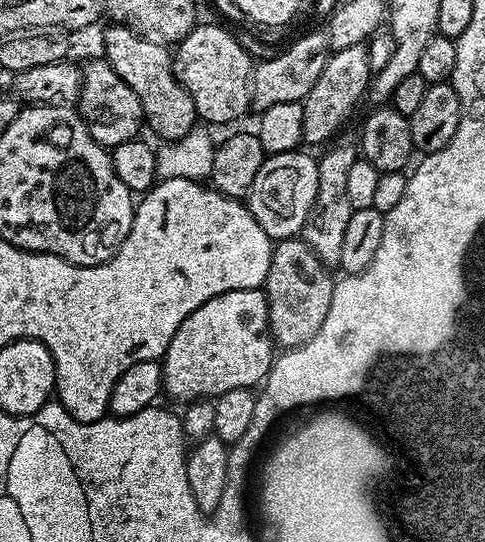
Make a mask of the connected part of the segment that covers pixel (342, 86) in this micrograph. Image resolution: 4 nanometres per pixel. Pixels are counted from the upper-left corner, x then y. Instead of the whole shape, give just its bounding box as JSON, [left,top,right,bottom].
[301,43,373,144]

